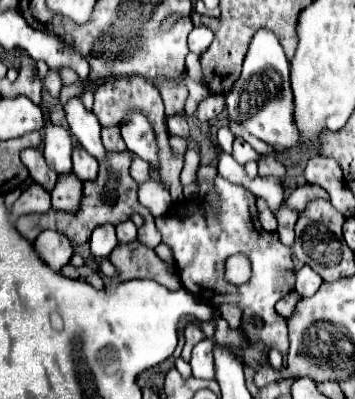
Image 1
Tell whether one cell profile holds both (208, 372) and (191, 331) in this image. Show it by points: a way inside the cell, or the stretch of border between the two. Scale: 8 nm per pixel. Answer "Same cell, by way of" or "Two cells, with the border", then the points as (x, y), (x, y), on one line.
Two cells, with the border (188, 362), (191, 358), (191, 351), (193, 350), (193, 347), (196, 344), (198, 344), (198, 342), (205, 340), (207, 337)

